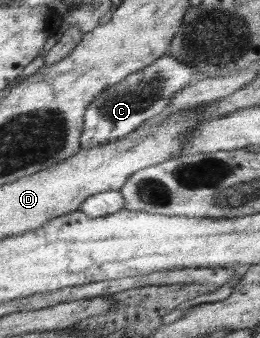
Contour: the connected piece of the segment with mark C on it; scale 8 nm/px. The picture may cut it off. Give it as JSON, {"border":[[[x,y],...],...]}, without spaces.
{"border":[[[166,53],[149,67],[130,74],[121,83],[110,86],[89,104],[85,114],[85,131],[81,138],[82,149],[94,148],[116,138],[128,136],[130,132],[141,128],[146,121],[157,117],[158,113],[167,111],[170,95],[184,85],[194,83],[196,79],[198,76],[190,68],[190,64]]]}

